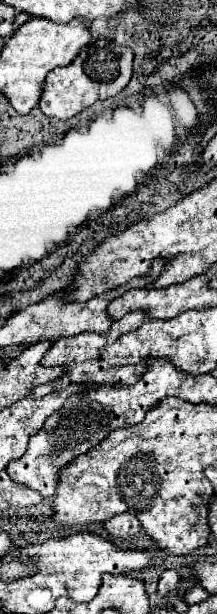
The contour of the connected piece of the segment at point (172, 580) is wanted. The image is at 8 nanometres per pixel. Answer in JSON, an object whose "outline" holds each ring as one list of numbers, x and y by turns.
{"outline":[[163,572,163,574,159,576,157,592,159,592,161,596,165,596,165,594,171,594,177,586,179,586,179,574,167,574,167,572]]}

